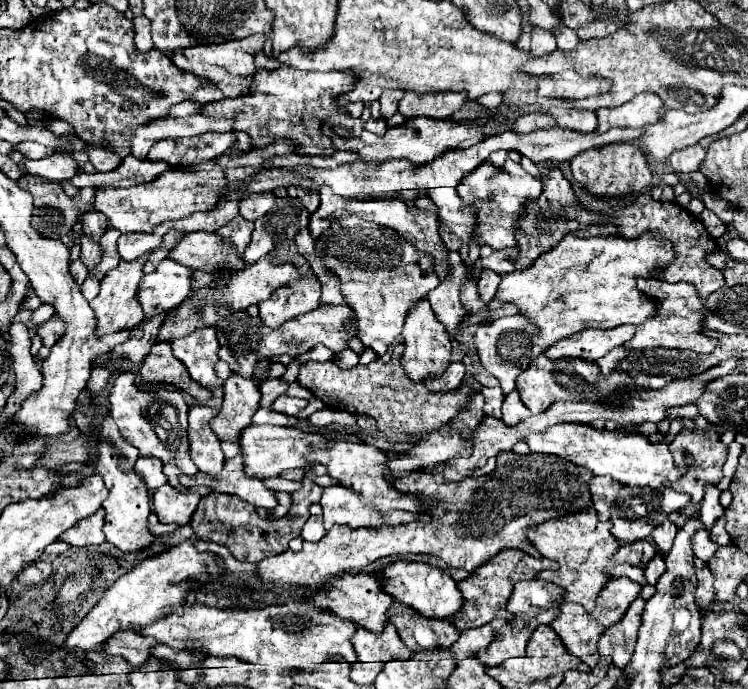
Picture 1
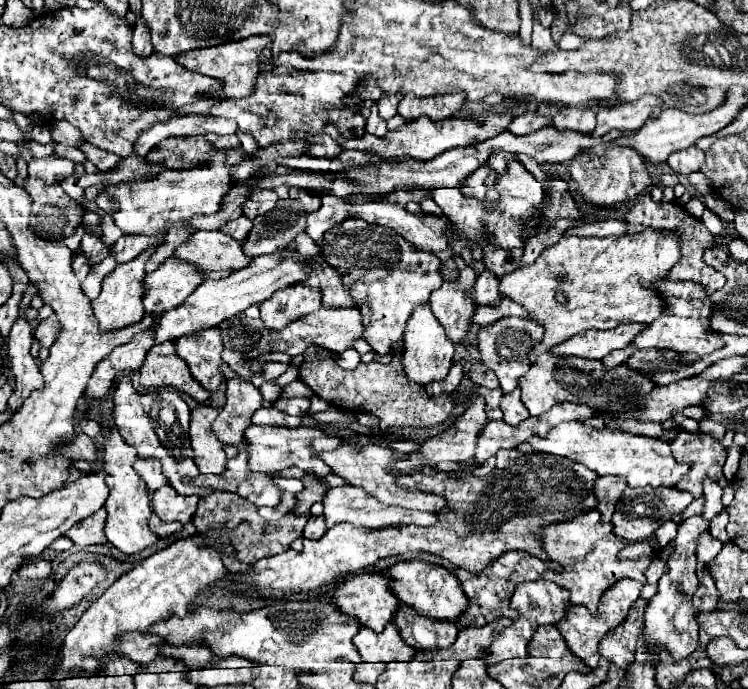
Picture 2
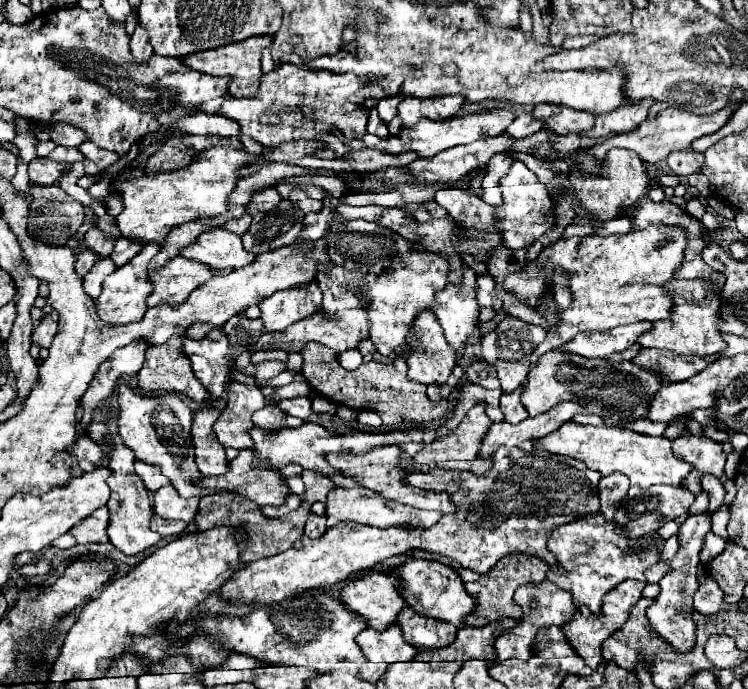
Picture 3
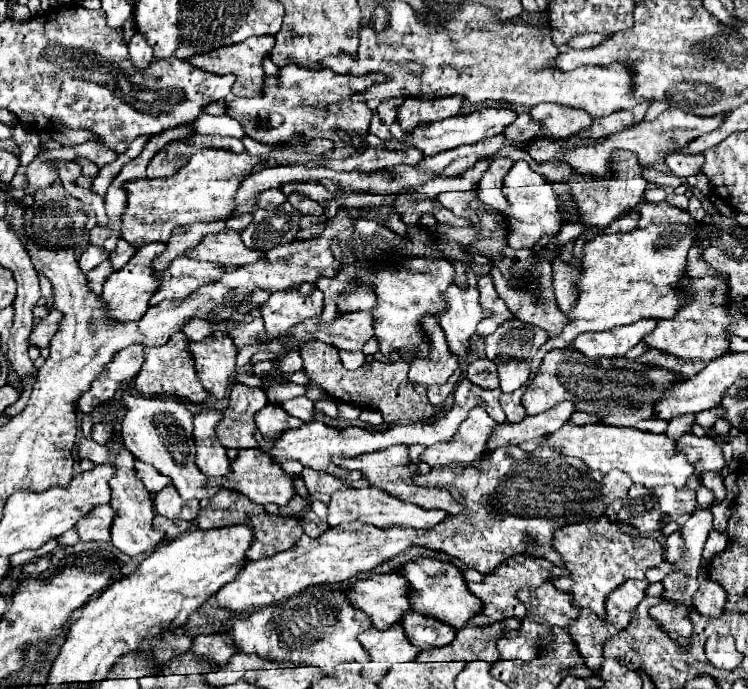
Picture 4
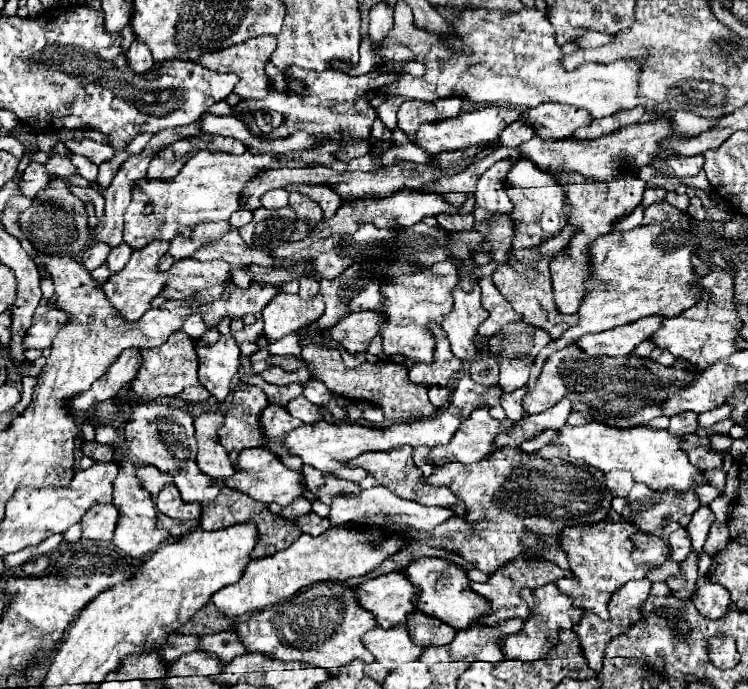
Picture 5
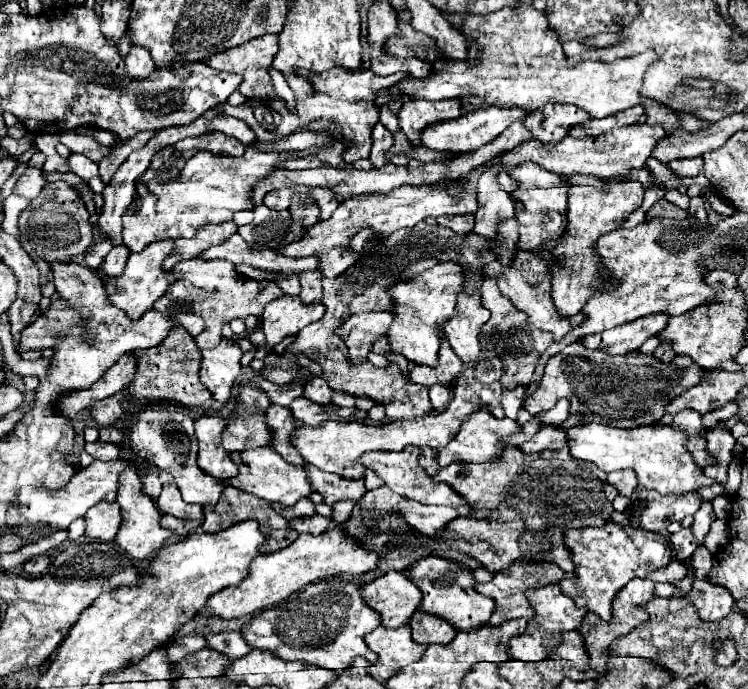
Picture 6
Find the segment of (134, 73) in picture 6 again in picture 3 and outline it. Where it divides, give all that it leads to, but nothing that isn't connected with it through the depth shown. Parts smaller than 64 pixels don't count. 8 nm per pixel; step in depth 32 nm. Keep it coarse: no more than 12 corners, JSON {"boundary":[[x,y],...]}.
{"boundary":[[136,26],[130,52],[138,64],[150,60],[152,46],[146,30]]}

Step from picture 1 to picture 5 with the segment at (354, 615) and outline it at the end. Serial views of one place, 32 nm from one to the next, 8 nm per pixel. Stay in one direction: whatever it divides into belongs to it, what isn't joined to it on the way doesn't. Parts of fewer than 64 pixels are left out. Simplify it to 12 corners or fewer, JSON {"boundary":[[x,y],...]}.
{"boundary":[[402,572],[356,586],[382,628],[406,624],[418,592]]}

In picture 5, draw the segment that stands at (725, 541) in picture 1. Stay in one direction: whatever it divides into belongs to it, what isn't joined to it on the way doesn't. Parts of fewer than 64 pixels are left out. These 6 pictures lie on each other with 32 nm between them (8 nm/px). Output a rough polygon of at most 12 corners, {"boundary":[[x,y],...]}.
{"boundary":[[718,496],[710,508],[716,522],[727,522],[732,513],[732,502]]}

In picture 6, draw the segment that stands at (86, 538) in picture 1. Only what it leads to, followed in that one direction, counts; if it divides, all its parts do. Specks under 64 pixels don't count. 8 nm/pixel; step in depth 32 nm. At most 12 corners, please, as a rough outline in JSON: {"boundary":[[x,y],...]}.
{"boundary":[[100,502],[86,512],[86,534],[114,540],[120,506]]}

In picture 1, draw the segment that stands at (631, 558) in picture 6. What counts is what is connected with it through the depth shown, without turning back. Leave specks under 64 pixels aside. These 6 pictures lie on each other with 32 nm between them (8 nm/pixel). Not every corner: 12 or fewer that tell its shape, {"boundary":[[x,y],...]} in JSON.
{"boundary":[[594,508],[538,524],[528,538],[558,570],[540,578],[596,608],[612,578],[644,568],[612,564],[620,542]]}

